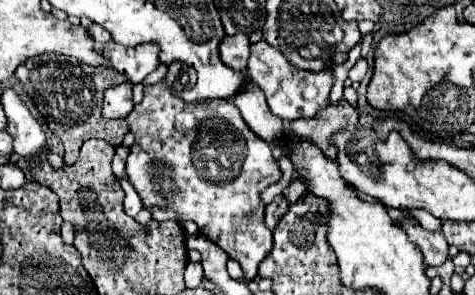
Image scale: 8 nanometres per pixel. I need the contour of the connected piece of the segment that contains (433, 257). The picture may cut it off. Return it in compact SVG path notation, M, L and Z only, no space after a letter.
M415 219L409 221L397 221L399 227L405 229L405 233L409 235L409 239L419 245L419 249L423 251L423 259L425 265L443 265L447 261L447 241L443 239L441 233L429 233L425 231Z

